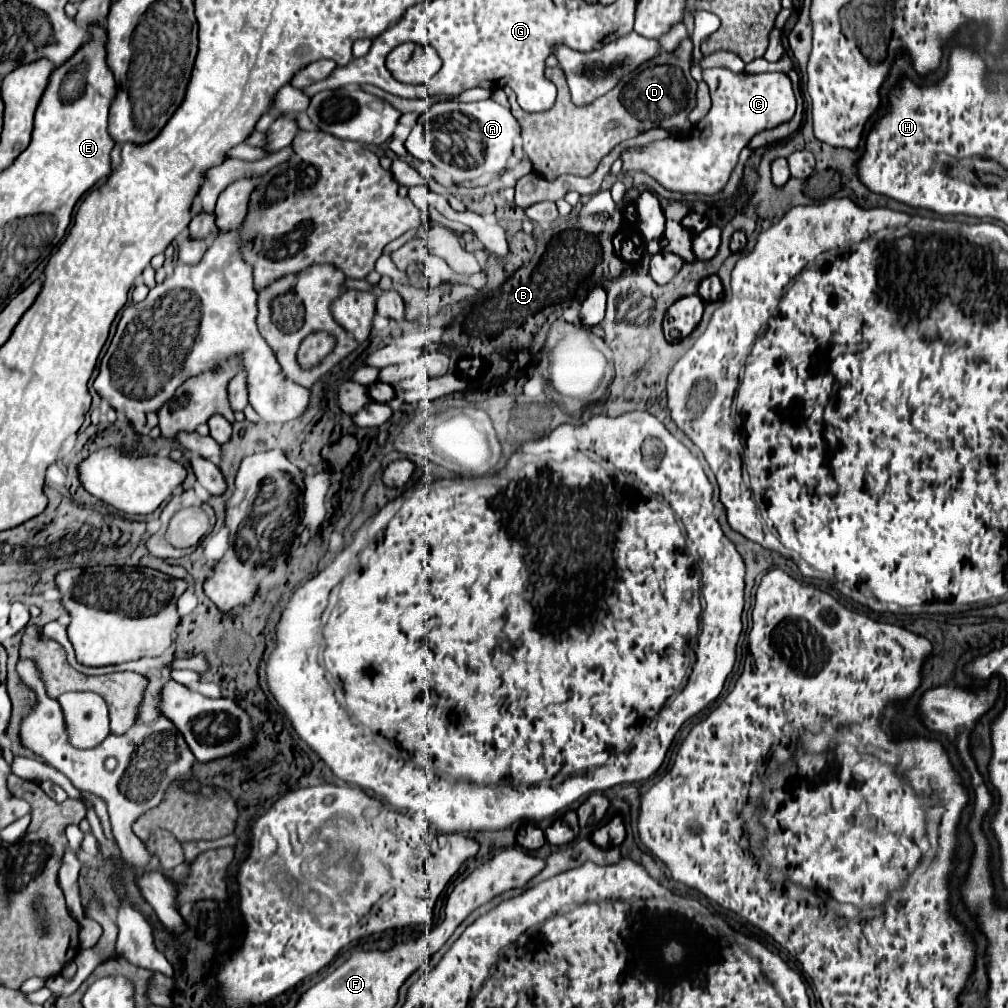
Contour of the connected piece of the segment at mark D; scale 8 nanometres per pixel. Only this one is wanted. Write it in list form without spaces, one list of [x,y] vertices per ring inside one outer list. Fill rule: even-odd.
[[[682,43],[674,51],[674,65],[642,65],[640,73],[632,79],[632,85],[618,85],[610,93],[598,97],[588,105],[574,105],[570,99],[568,83],[564,71],[560,67],[546,69],[546,77],[556,83],[558,99],[554,109],[546,113],[526,113],[516,105],[512,91],[506,87],[506,95],[512,107],[512,115],[518,119],[522,127],[522,143],[528,159],[532,161],[536,173],[548,181],[554,181],[560,175],[578,175],[588,177],[596,171],[600,159],[610,153],[610,149],[626,139],[636,137],[642,131],[648,131],[652,125],[660,125],[672,129],[676,133],[686,133],[692,129],[688,121],[688,113],[696,107],[696,87],[698,83],[690,75],[690,57],[692,45]],[[608,121],[618,121],[620,127],[616,131],[606,131],[604,125]]]

